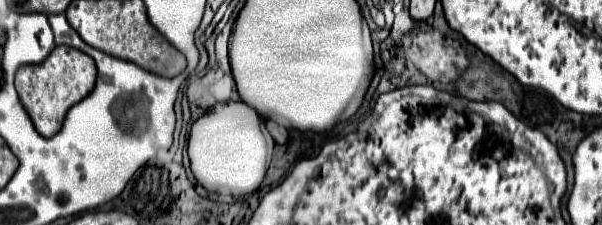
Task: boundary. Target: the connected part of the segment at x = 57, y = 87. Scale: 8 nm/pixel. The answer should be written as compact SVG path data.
M56 47L42 63L24 65L16 71L18 97L42 137L52 137L60 131L68 109L94 89L94 81L96 63L86 53L74 47Z

